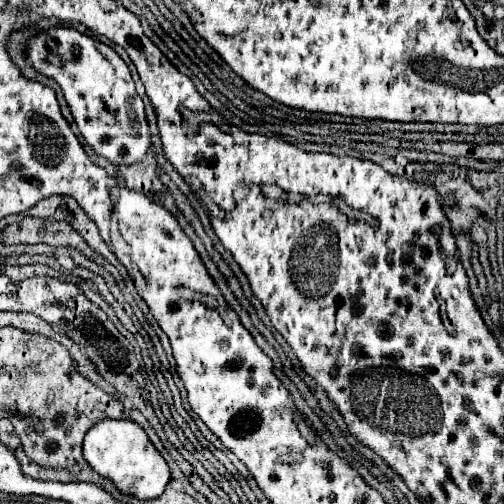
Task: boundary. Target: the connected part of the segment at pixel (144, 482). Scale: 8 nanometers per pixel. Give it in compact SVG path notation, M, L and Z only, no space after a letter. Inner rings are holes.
M100 420L96 422L84 438L84 458L86 462L104 478L110 478L114 486L130 496L148 500L158 498L166 484L170 482L170 468L160 452L154 448L140 424L130 420Z

